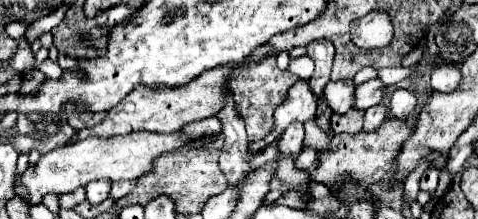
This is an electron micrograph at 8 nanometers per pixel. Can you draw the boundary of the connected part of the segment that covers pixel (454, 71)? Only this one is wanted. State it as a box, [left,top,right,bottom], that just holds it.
[431,65,461,93]

